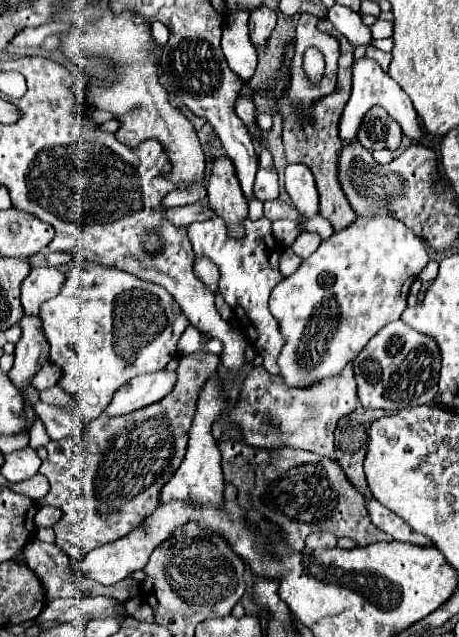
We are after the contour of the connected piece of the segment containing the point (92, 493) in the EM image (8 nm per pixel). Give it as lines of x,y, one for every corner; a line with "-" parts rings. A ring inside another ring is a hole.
195,352
181,356
177,382
163,400
125,416
99,416
79,436
71,434
47,444
49,456
39,472
47,476
51,490
43,504
63,512
61,520
53,526
55,544
71,562
79,562
89,550
131,532
143,516
155,510
159,490
169,482
185,456
197,398
205,382
217,374
217,368
217,354

